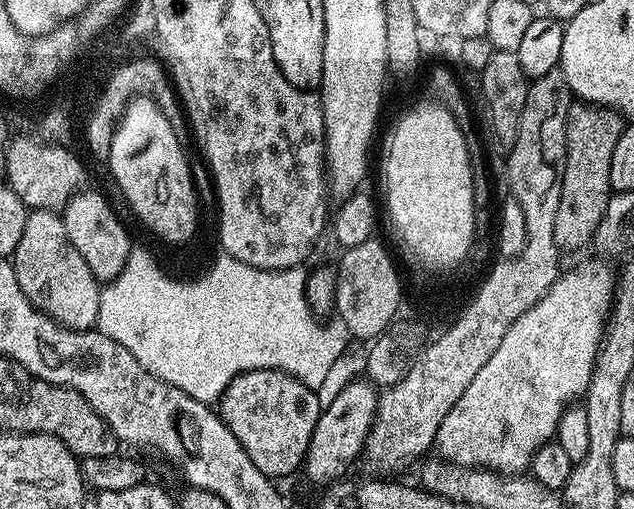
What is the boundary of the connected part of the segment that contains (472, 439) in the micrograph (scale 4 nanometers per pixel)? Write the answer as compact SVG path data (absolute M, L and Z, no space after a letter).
M593 257L590 263L579 264L574 271L569 271L566 275L565 272L558 274L551 289L547 289L547 293L543 293L543 297L539 301L535 301L535 305L531 305L531 309L527 309L527 313L523 313L523 317L519 317L519 321L515 321L515 325L511 325L511 329L507 329L507 337L503 337L503 341L499 341L499 349L495 349L495 353L491 353L491 361L487 361L487 365L483 365L483 369L479 369L479 373L475 373L475 381L471 381L471 385L467 385L463 397L459 397L459 401L455 401L451 413L447 413L447 417L443 417L443 425L439 425L435 451L438 451L436 454L442 460L453 463L455 466L489 468L490 471L501 472L503 475L516 476L528 468L529 462L532 461L537 450L556 436L559 417L563 417L566 407L584 396L587 385L591 381L597 350L601 348L601 336L605 333L605 324L609 317L609 308L613 305L615 290L615 271L612 271L605 263L608 262Z

